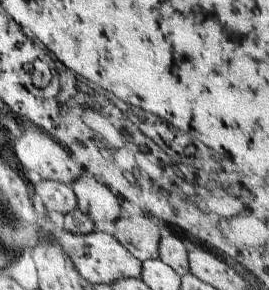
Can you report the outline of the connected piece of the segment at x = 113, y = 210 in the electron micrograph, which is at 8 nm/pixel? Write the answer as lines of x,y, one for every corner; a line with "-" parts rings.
92,175
79,176
71,186
81,213
89,217
94,224
101,221
114,222
120,218
121,206
117,197

